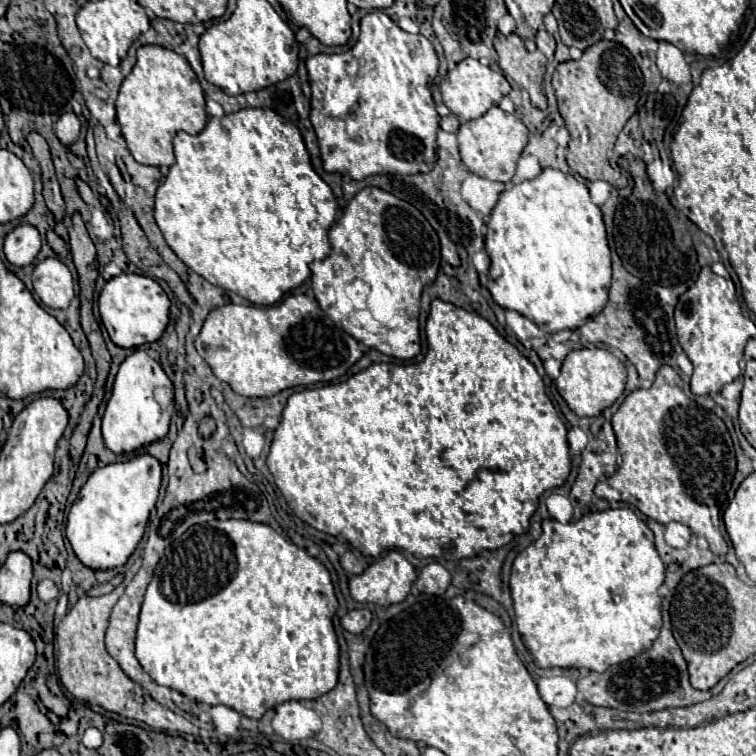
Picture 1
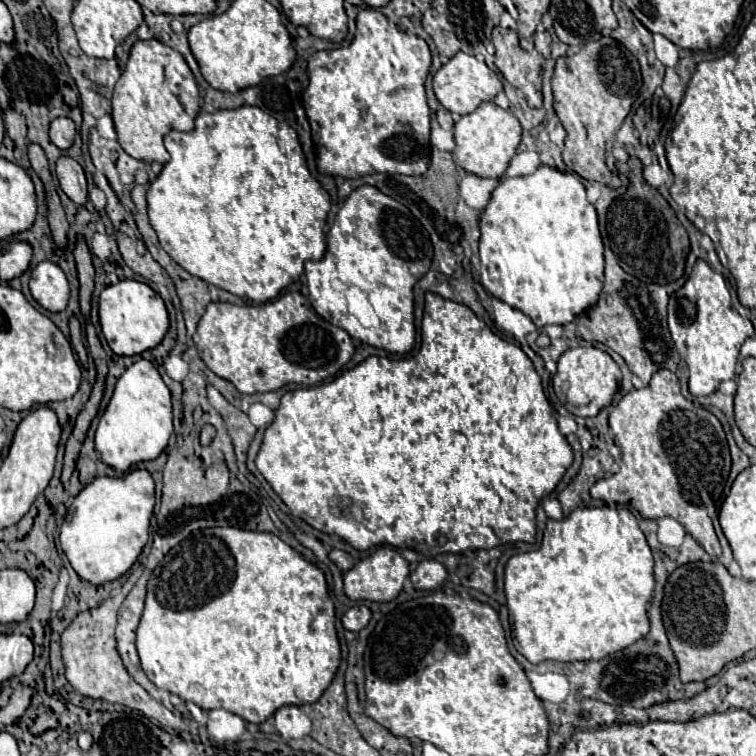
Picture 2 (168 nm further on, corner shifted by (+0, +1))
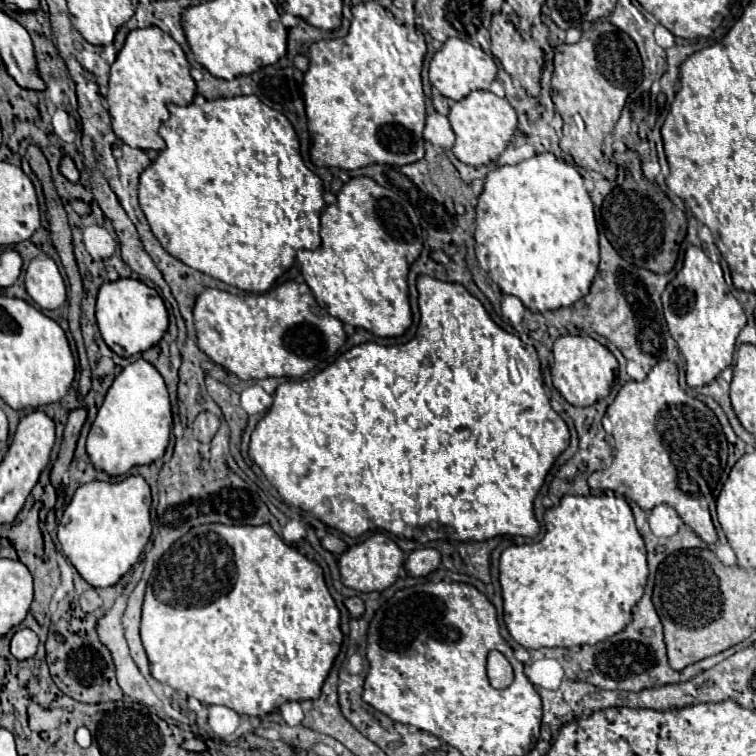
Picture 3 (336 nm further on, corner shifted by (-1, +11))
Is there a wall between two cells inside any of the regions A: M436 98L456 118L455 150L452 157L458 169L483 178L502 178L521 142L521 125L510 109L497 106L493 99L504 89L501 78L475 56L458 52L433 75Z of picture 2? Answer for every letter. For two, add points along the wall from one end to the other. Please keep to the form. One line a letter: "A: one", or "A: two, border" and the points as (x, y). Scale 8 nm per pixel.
A: two, border (492, 101), (482, 101), (469, 113), (457, 117)

